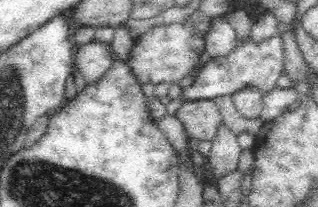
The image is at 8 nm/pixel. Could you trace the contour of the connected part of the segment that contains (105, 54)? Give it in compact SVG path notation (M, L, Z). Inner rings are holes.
M90 41L79 47L74 61L75 69L85 77L88 84L98 81L114 61L112 49L106 43Z

